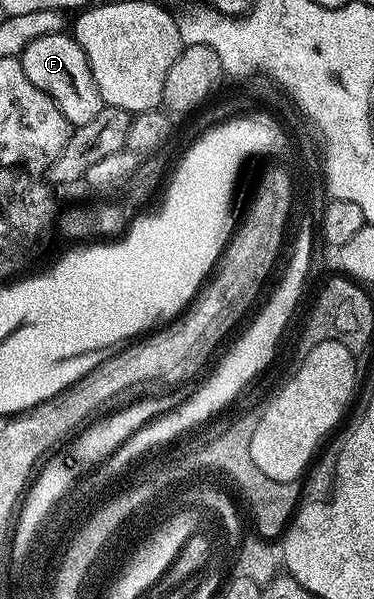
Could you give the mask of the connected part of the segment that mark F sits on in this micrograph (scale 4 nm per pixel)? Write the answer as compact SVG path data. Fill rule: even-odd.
M72 33L39 36L39 40L31 40L31 44L27 44L27 48L19 57L23 64L23 72L27 72L27 80L31 80L35 88L51 96L51 100L55 100L59 112L63 112L70 127L91 124L91 120L95 120L95 116L99 116L99 112L105 109L106 104L95 84L91 64Z

